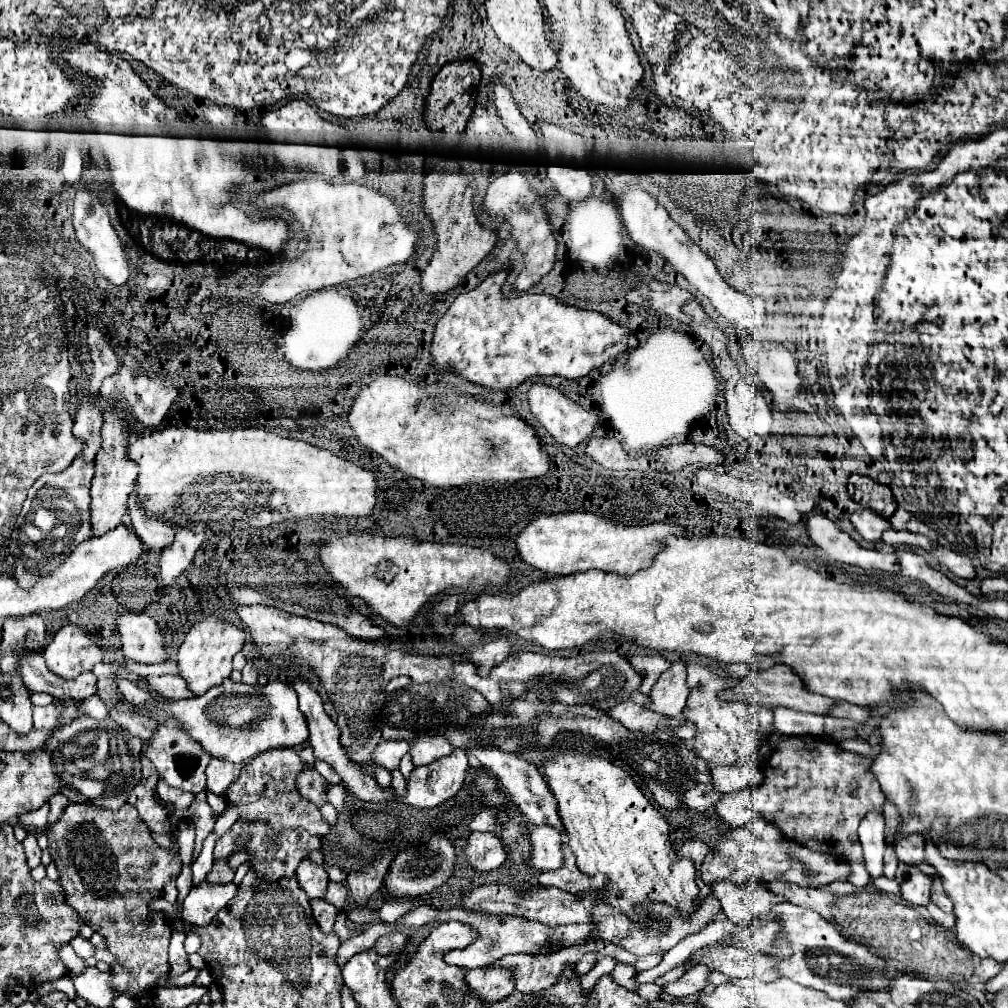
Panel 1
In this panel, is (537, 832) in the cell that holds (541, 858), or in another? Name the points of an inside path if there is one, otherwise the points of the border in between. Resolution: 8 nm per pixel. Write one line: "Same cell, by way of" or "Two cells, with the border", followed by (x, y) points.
Same cell, by way of (539, 845)

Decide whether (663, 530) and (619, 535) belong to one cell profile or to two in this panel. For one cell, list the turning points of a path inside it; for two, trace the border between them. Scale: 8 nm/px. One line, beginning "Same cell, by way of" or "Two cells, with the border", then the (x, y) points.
Same cell, by way of (641, 534)

